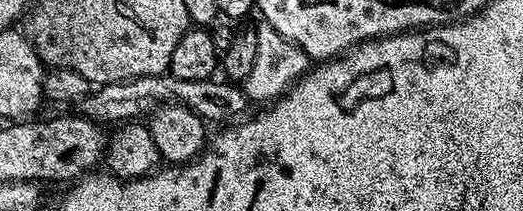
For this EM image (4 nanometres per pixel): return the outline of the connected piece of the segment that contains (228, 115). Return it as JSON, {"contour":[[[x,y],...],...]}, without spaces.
{"contour":[[[146,75],[93,88],[88,96],[79,102],[78,109],[83,116],[97,123],[105,123],[104,121],[132,123],[137,119],[147,118],[162,105],[173,103],[185,105],[206,123],[235,122],[243,118],[249,112],[247,109],[250,108],[248,96],[244,94],[243,88],[239,84],[229,83],[224,79],[203,81],[202,79],[178,79],[171,75]]]}

